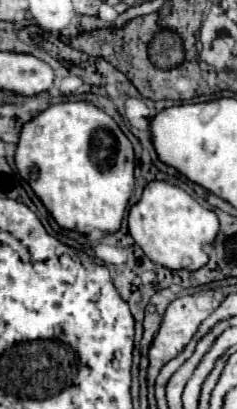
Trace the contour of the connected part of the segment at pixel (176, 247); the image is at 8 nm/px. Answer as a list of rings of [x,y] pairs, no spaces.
[[[151,181],[145,185],[141,199],[129,209],[127,225],[131,237],[151,261],[167,269],[187,271],[197,271],[209,261],[205,247],[213,243],[219,231],[219,219],[211,209],[199,205],[189,193],[167,181]]]

